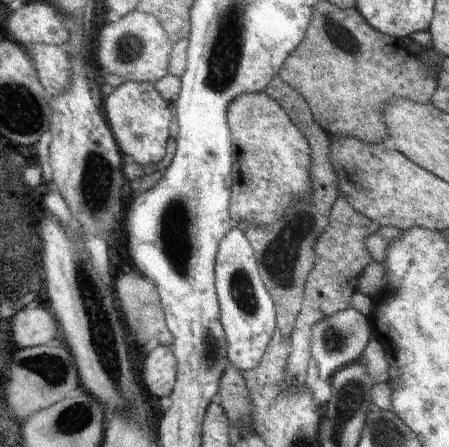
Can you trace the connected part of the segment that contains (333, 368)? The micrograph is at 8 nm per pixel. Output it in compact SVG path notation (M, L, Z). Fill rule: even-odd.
M352 307L345 311L328 314L323 321L312 327L311 355L316 360L321 380L330 382L333 374L344 365L356 363L363 356L366 345L371 339L374 330L369 321L359 310Z

